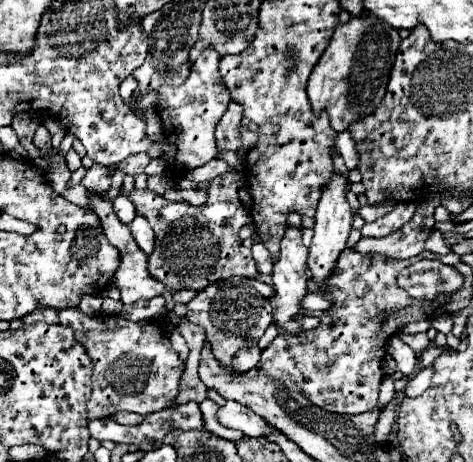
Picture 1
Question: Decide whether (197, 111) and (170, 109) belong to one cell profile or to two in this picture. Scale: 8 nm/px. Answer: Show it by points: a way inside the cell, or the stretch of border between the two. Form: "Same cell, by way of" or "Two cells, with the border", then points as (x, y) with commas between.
Same cell, by way of (170, 110)

